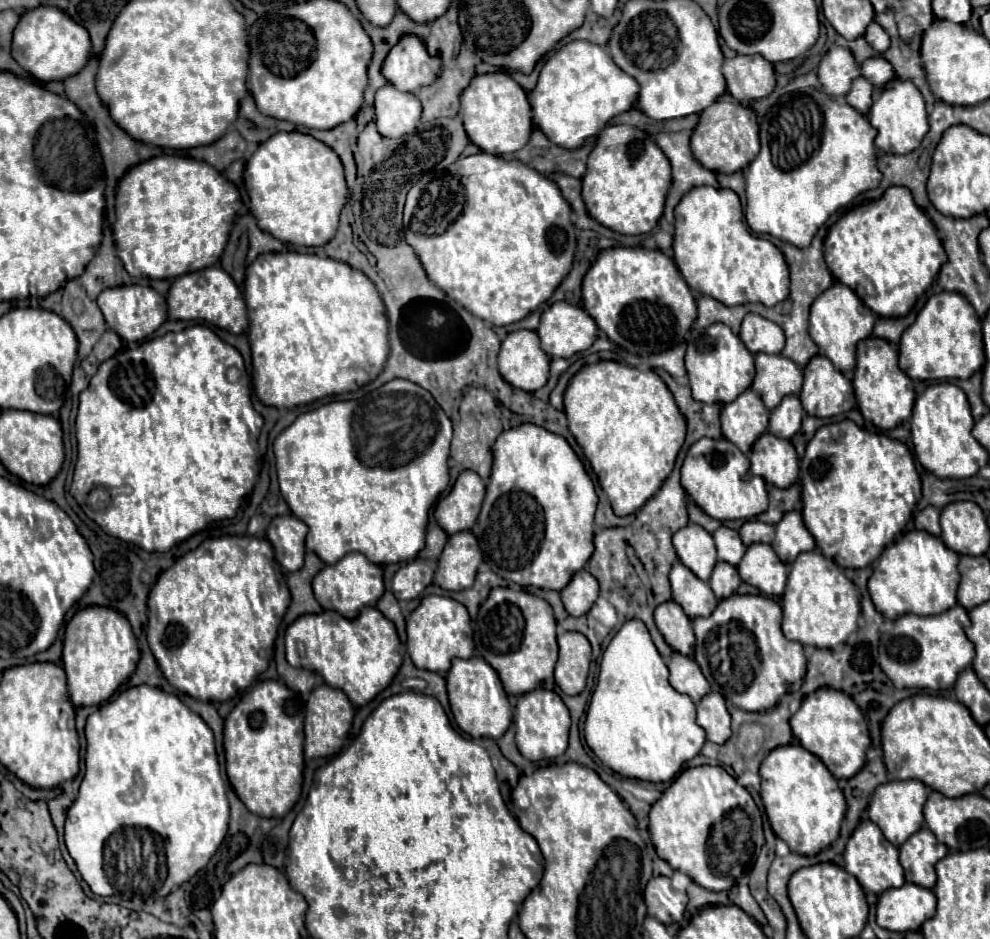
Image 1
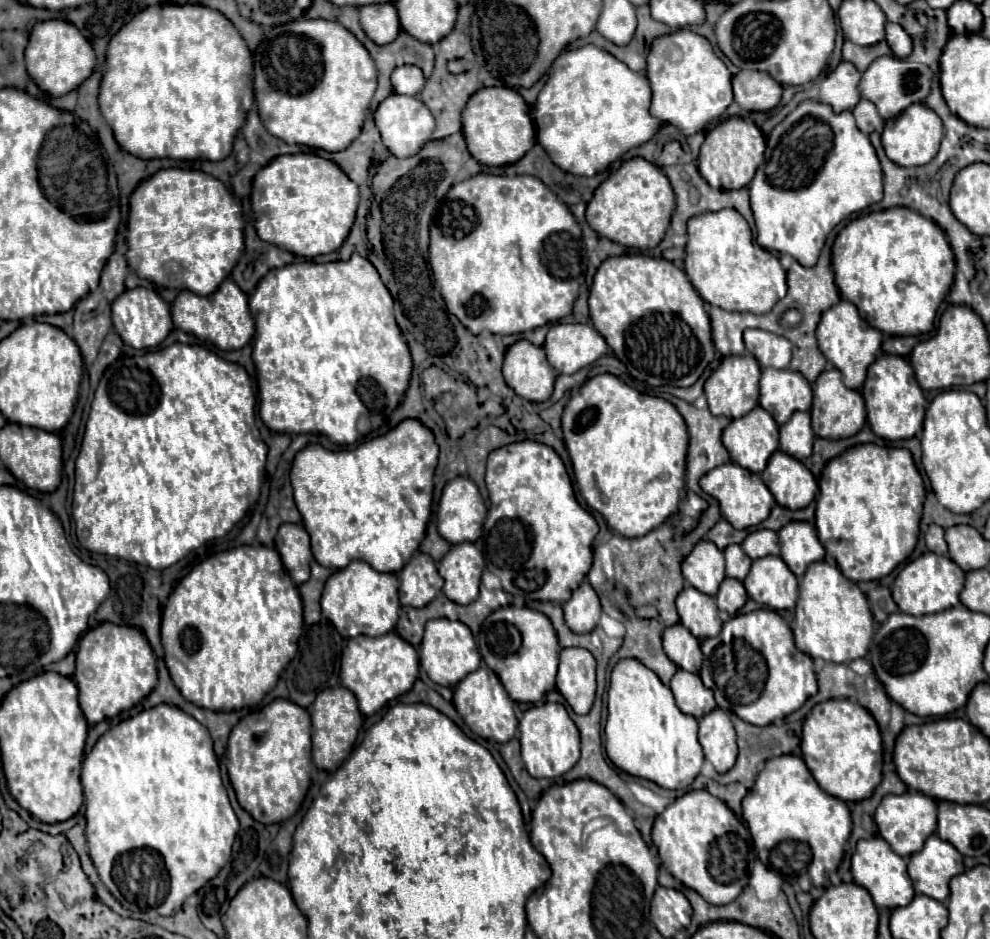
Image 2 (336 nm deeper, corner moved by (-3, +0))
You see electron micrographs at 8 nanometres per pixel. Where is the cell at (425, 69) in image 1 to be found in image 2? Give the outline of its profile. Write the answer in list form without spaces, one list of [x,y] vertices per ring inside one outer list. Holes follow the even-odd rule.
[[[400,66],[392,74],[392,86],[396,94],[406,94],[406,96],[418,96],[422,86],[424,86],[424,74],[418,66]]]

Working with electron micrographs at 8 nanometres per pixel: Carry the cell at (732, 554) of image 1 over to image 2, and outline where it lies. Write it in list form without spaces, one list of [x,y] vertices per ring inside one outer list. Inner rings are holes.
[[[732,544],[724,550],[724,556],[726,556],[726,576],[744,580],[752,566],[752,560],[744,554],[744,550],[738,544]]]

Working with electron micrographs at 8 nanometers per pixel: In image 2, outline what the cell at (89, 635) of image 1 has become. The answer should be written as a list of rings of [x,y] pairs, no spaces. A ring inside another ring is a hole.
[[[104,622],[82,636],[76,652],[74,682],[80,690],[80,708],[88,724],[94,726],[106,718],[114,718],[120,712],[134,708],[150,694],[158,682],[154,652],[138,628]]]

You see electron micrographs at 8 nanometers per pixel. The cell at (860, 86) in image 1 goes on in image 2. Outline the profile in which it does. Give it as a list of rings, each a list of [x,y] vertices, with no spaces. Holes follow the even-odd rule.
[[[862,98],[862,100],[858,102],[858,106],[854,108],[852,114],[854,114],[854,118],[856,118],[858,128],[860,128],[864,134],[882,132],[884,120],[878,116],[878,110],[876,110],[876,106],[874,106],[870,100]]]

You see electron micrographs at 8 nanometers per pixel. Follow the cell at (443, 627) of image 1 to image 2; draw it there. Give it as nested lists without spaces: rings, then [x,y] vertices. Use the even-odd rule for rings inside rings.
[[[444,618],[430,620],[420,646],[420,666],[432,682],[448,688],[456,686],[468,672],[474,672],[480,666],[480,654],[470,628],[462,622],[450,622]]]

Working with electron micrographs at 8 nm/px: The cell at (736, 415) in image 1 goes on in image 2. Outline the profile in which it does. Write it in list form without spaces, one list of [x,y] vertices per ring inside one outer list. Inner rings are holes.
[[[756,406],[746,416],[728,424],[722,434],[722,444],[732,462],[760,474],[770,454],[778,450],[778,424],[766,410]]]

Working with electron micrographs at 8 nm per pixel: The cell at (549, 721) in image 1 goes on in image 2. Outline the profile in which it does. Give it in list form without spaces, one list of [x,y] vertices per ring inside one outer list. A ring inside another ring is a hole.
[[[540,704],[524,712],[518,726],[522,760],[532,778],[558,778],[566,774],[580,758],[580,734],[562,704]]]

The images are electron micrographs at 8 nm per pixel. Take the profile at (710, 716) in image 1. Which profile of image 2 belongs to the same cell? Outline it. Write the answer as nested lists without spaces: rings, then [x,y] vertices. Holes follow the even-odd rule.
[[[716,708],[700,720],[698,742],[704,750],[706,760],[712,762],[718,774],[728,772],[734,766],[738,756],[736,732],[724,710]]]

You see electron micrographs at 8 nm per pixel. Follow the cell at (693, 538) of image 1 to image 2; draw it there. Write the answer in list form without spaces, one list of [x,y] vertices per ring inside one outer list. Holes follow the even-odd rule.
[[[702,540],[694,546],[690,556],[682,564],[682,574],[690,586],[700,590],[702,594],[716,596],[720,582],[724,576],[724,558],[722,550],[716,544]]]

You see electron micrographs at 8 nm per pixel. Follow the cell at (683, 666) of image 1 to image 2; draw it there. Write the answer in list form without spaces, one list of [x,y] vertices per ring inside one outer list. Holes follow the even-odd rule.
[[[678,670],[670,682],[670,690],[676,698],[678,708],[684,714],[694,716],[696,720],[700,720],[702,716],[706,716],[710,710],[716,708],[714,694],[710,694],[710,690],[702,684],[698,674]]]

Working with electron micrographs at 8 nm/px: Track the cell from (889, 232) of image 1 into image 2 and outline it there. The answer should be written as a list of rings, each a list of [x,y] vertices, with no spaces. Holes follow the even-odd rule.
[[[888,208],[852,220],[834,242],[832,264],[840,296],[858,306],[862,318],[890,336],[934,330],[936,310],[954,282],[954,254],[942,228],[910,208]]]

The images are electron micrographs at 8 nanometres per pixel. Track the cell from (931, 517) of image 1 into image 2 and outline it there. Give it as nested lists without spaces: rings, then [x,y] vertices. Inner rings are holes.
[[[932,524],[926,530],[926,546],[934,554],[948,554],[948,546],[946,546],[946,540],[944,540],[944,528]]]

